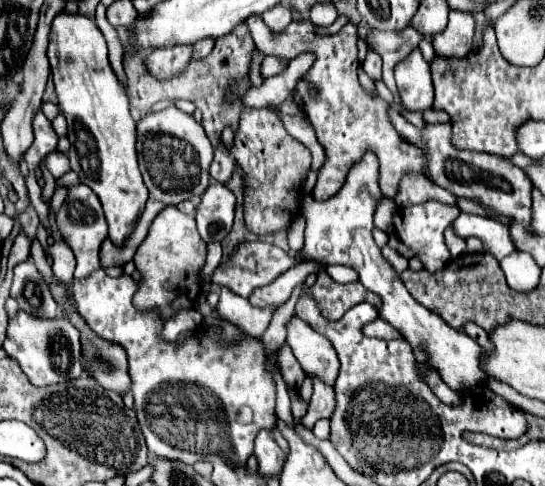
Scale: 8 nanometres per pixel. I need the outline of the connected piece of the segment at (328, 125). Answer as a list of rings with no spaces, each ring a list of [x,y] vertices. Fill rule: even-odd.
[[[248,17],[244,21],[252,33],[256,47],[268,55],[278,55],[286,59],[294,59],[298,53],[312,51],[316,53],[316,63],[312,69],[298,81],[296,89],[304,99],[304,111],[316,131],[318,143],[324,147],[326,161],[318,169],[318,181],[312,189],[314,199],[332,197],[344,183],[348,169],[362,159],[366,149],[372,149],[380,159],[380,189],[386,197],[396,197],[400,189],[400,181],[408,173],[420,173],[428,177],[428,169],[424,165],[424,153],[416,149],[412,143],[404,141],[390,121],[390,103],[386,103],[380,95],[370,95],[358,81],[358,47],[356,47],[356,25],[348,23],[336,33],[318,37],[314,35],[314,25],[304,19],[302,23],[290,23],[288,29],[280,37],[272,35],[262,21],[262,17]],[[310,85],[316,87],[316,93],[310,91]]]

